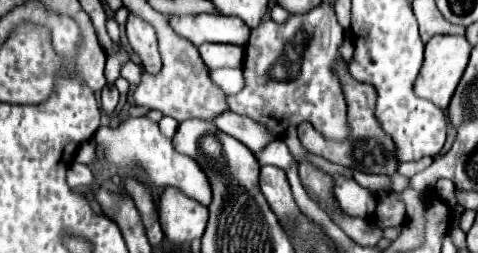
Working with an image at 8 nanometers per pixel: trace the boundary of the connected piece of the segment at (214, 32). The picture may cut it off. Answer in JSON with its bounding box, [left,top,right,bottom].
[170,16,250,46]

